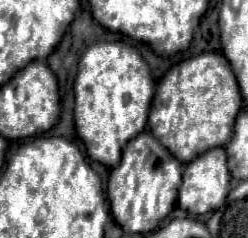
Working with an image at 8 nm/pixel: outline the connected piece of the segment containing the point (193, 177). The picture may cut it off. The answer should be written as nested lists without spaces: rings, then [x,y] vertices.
[[[212,148],[186,164],[178,206],[190,214],[206,214],[222,206],[230,190],[230,172],[226,168],[224,148]]]

